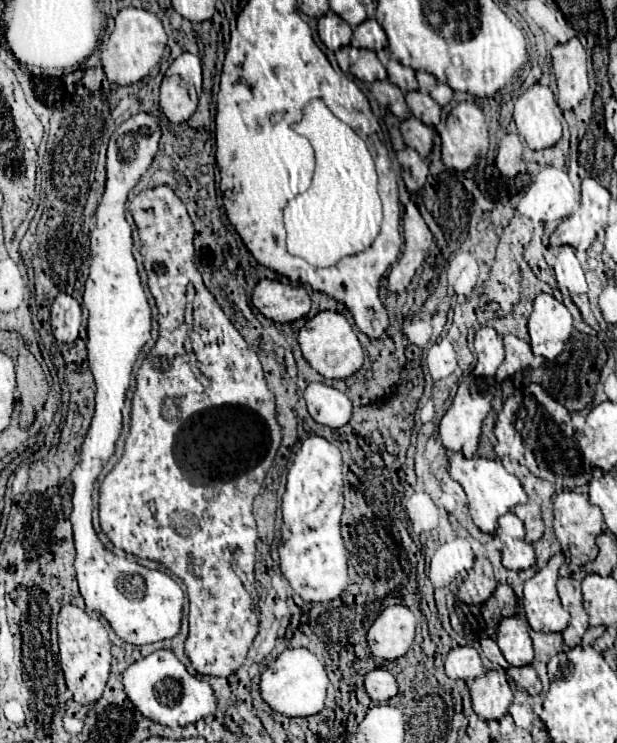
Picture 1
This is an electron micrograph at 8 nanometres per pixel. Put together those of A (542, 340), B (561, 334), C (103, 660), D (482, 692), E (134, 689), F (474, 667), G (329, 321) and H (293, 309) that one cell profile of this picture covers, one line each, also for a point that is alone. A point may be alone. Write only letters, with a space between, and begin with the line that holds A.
A B
C
D
E
F
G
H

